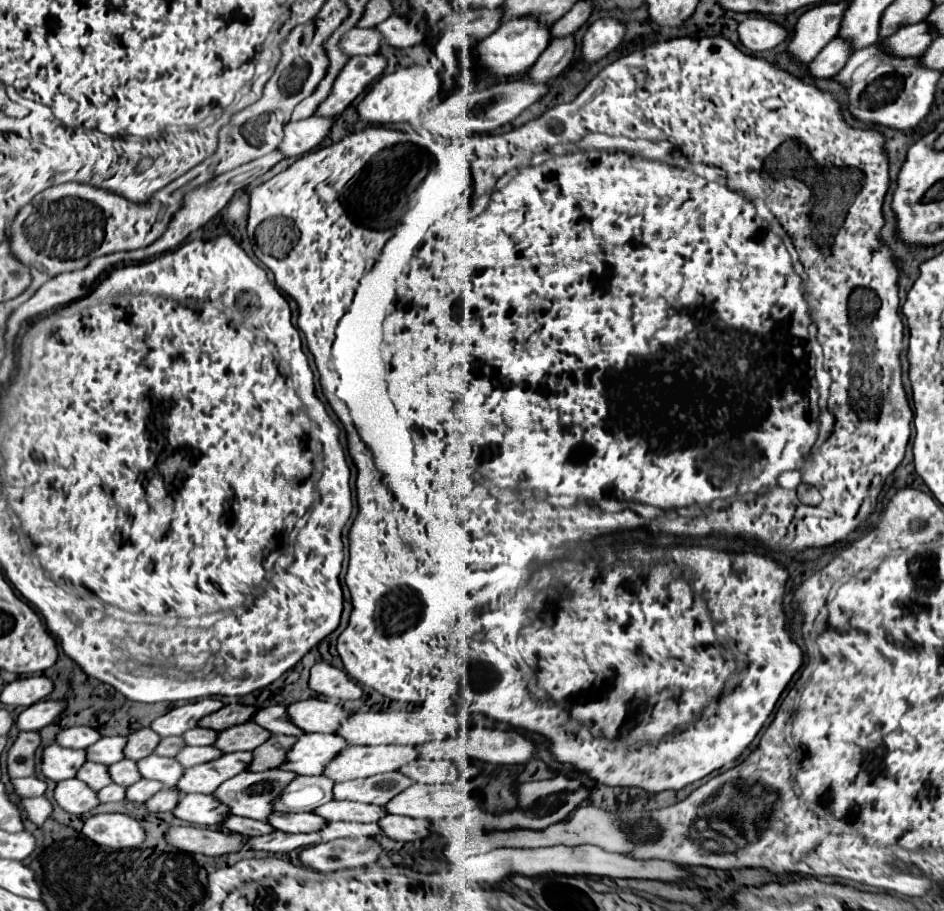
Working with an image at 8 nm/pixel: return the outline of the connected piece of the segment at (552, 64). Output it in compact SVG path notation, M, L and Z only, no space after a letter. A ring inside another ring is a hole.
M564 35L564 37L552 39L548 49L540 55L540 59L528 71L528 77L532 81L554 79L556 75L560 75L570 65L574 51L576 51L574 35Z

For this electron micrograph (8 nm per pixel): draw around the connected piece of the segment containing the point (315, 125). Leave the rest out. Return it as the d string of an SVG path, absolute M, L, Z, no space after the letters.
M308 117L304 121L288 123L284 127L284 143L280 145L280 151L286 157L300 157L308 151L314 151L332 131L336 117Z

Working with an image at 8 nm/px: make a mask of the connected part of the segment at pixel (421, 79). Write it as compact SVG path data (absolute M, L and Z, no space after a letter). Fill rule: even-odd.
M412 65L400 69L392 75L380 77L374 87L366 93L362 103L358 105L360 119L374 125L392 125L404 123L422 113L422 109L438 95L438 73L426 65Z

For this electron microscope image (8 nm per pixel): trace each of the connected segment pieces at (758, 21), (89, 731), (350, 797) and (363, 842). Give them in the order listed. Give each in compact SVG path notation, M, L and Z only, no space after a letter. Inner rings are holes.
M748 17L738 25L738 35L750 51L766 51L780 45L788 37L788 29L766 17Z
M70 727L70 729L62 729L56 737L58 745L70 747L70 749L86 749L90 745L94 745L102 735L92 729L92 727Z
M400 771L382 773L382 775L368 777L368 779L354 779L354 781L336 783L334 799L384 805L384 803L388 803L388 799L394 799L412 783L414 781L406 775L402 775Z
M372 837L334 839L318 843L300 853L300 861L316 871L338 871L348 867L364 867L374 863L382 853L382 847Z

